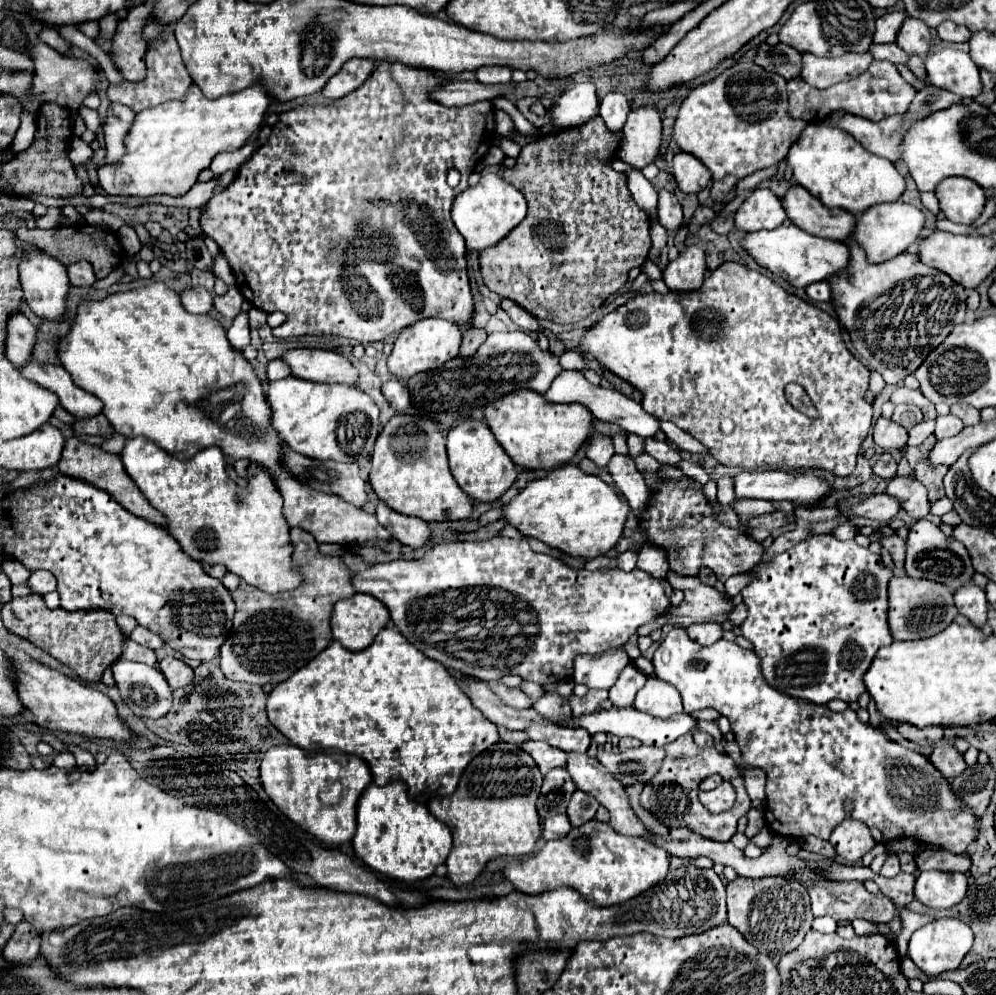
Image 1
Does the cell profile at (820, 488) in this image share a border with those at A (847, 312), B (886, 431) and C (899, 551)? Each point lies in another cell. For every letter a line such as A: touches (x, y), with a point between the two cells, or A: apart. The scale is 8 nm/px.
A: apart
B: apart
C: apart

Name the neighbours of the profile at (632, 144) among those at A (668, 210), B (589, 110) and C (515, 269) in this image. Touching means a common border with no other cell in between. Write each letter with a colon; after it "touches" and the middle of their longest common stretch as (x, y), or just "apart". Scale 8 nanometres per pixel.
A: apart
B: apart
C: touches (622, 142)

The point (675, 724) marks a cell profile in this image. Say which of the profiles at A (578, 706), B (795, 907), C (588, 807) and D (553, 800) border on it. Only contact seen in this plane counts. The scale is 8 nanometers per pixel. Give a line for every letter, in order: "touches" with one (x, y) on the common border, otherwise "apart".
A: touches (585, 714)
B: apart
C: apart
D: apart

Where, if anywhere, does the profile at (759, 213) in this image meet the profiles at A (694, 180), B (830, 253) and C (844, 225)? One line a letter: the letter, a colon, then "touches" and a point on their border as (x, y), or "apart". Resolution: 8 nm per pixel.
A: apart
B: touches (766, 229)
C: touches (785, 210)

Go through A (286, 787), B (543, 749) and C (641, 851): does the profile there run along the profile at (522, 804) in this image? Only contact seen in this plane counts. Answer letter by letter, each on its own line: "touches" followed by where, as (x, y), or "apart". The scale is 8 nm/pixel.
A: apart
B: touches (531, 758)
C: touches (525, 856)

